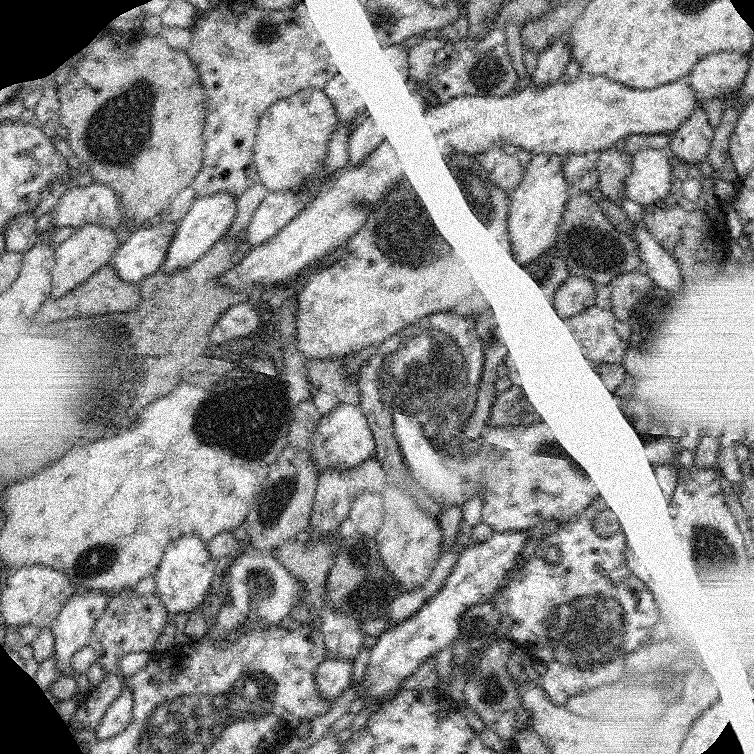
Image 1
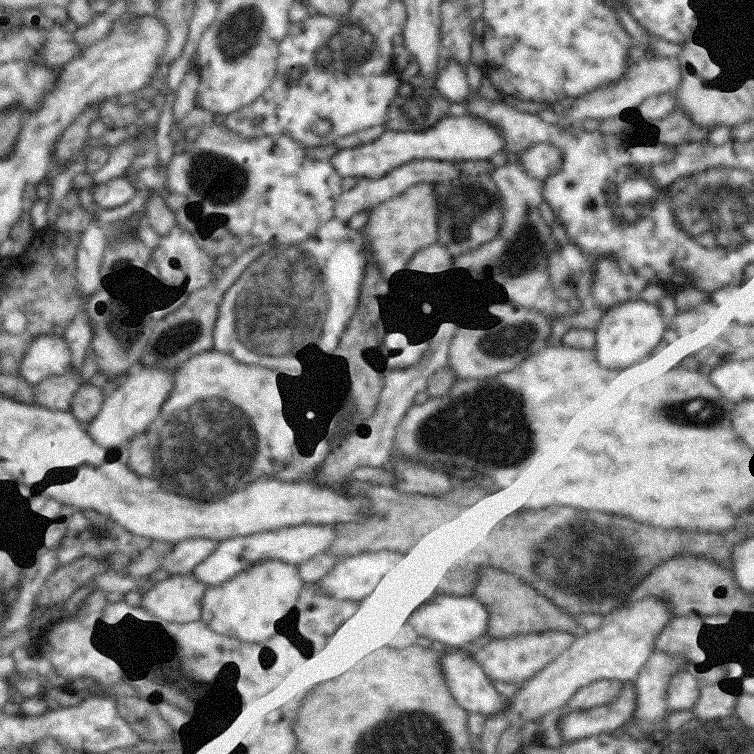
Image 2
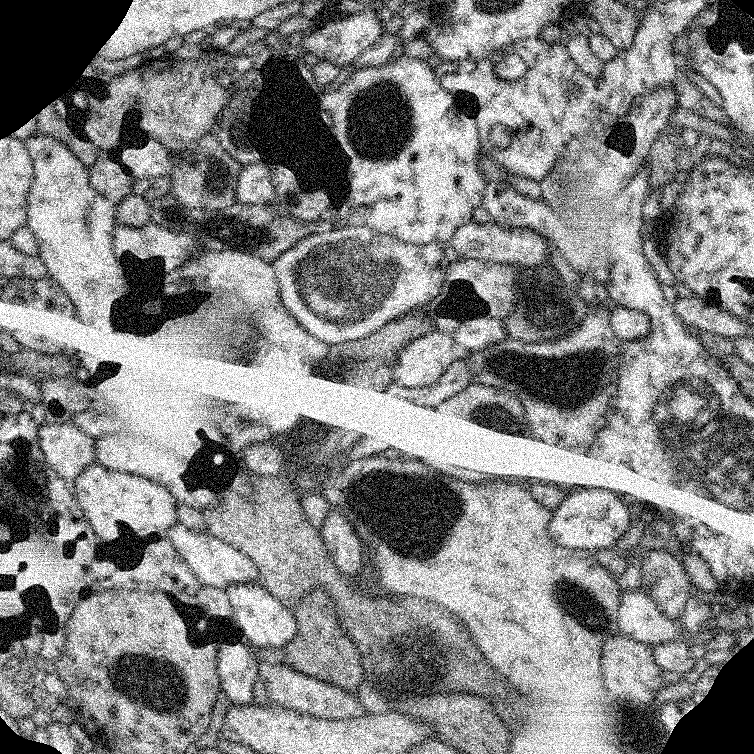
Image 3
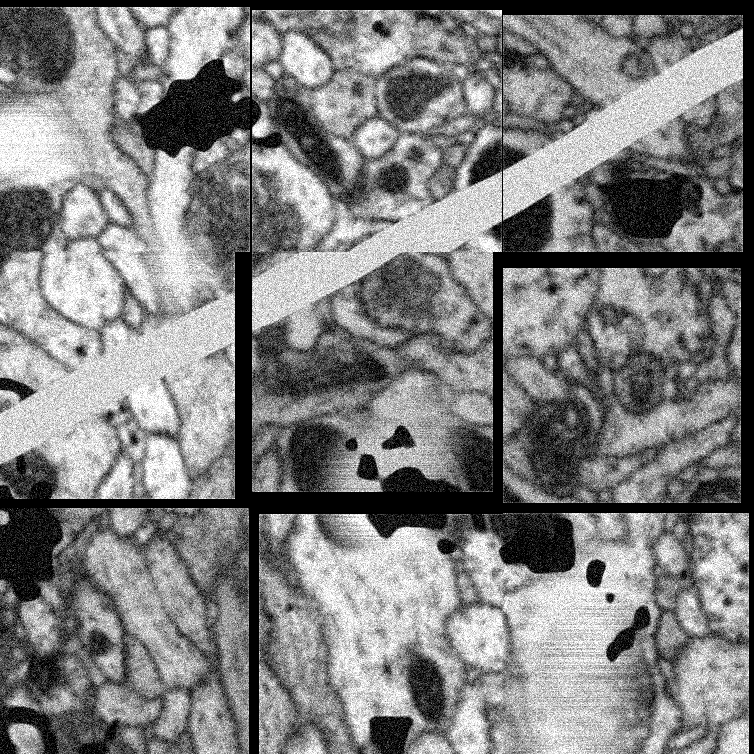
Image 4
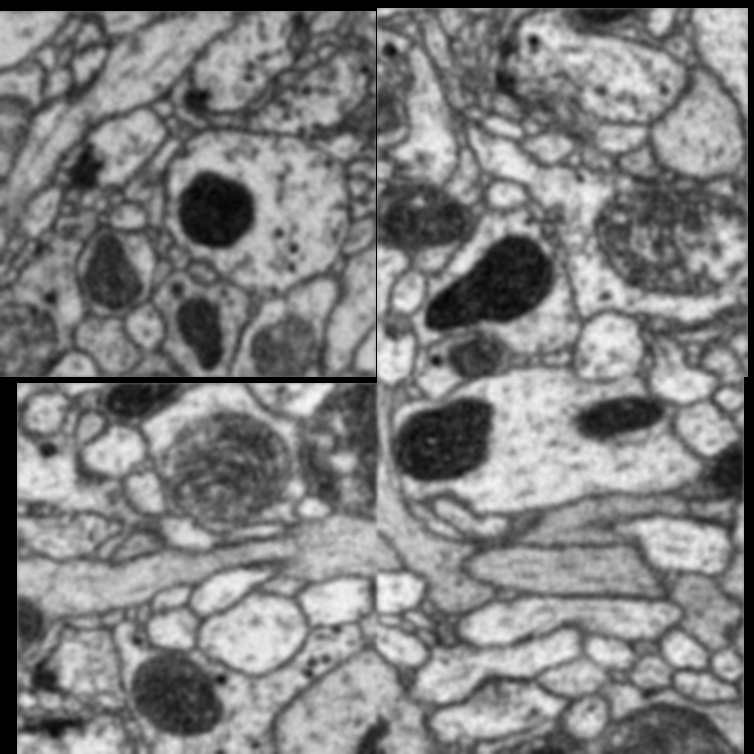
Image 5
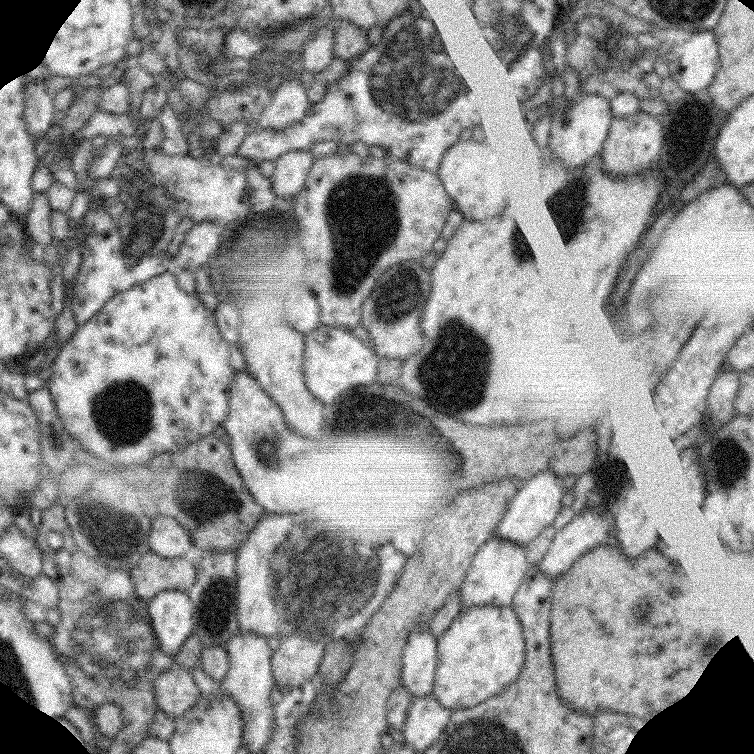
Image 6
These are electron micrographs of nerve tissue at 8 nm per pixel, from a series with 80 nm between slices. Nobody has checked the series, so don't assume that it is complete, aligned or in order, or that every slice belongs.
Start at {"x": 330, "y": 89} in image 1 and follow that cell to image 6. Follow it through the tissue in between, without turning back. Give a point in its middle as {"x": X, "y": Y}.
{"x": 427, "y": 719}

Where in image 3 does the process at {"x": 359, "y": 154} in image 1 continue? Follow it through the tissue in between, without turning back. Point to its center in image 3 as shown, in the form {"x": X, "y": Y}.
{"x": 97, "y": 425}

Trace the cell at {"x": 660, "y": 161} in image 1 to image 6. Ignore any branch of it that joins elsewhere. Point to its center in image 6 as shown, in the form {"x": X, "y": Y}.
{"x": 171, "y": 613}

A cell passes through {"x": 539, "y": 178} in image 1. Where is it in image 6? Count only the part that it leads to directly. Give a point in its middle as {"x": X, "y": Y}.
{"x": 249, "y": 681}

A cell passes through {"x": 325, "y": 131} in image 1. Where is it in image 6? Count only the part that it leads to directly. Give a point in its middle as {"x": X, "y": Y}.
{"x": 480, "y": 653}

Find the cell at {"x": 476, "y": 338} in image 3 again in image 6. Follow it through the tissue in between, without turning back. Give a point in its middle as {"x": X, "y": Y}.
{"x": 302, "y": 309}

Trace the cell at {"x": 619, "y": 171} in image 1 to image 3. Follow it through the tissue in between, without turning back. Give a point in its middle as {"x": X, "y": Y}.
{"x": 107, "y": 177}

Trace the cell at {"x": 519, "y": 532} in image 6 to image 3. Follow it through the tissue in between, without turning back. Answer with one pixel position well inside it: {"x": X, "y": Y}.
{"x": 261, "y": 618}

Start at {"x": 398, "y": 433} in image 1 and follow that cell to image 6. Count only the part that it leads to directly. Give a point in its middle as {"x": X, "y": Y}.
{"x": 284, "y": 472}

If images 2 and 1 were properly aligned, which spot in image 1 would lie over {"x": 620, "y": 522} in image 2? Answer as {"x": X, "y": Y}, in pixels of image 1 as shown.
{"x": 106, "y": 422}

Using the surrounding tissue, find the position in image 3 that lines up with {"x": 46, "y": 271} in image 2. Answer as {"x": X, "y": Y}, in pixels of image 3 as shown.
{"x": 191, "y": 91}

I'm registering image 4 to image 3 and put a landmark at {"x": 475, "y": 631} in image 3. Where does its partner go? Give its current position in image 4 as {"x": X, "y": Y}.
{"x": 333, "y": 656}

